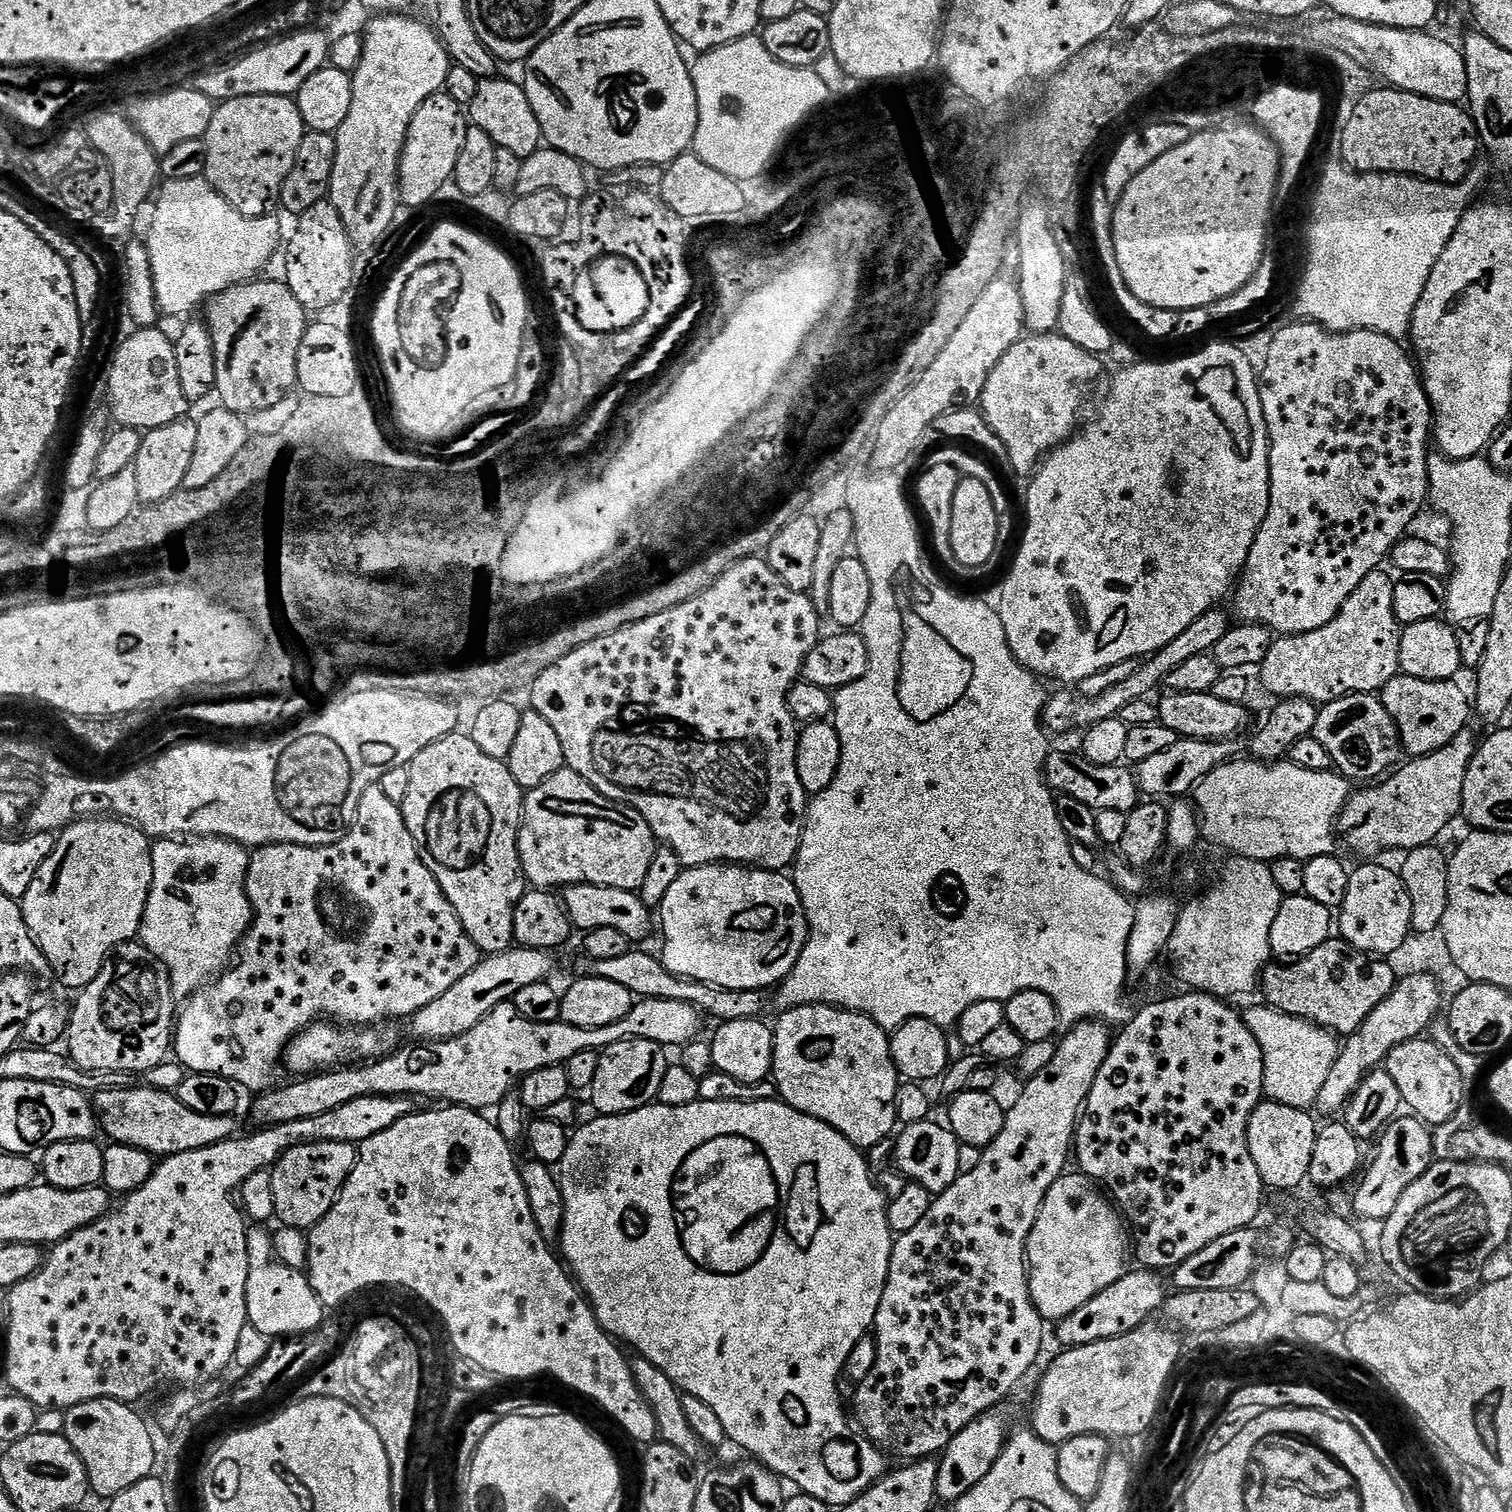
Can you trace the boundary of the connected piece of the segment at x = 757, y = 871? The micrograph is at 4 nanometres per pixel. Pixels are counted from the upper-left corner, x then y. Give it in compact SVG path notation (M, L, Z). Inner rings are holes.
M727 862L707 864L697 868L684 868L680 873L678 882L674 882L674 886L670 886L669 892L666 893L666 898L662 898L658 909L658 924L659 927L660 924L664 927L664 952L662 951L662 959L664 965L674 975L685 976L687 980L713 984L726 990L754 990L758 992L768 990L771 984L772 987L779 985L780 981L785 980L792 973L792 967L798 962L798 958L808 941L808 919L804 913L802 898L798 894L796 884L792 880L791 875L785 874L780 870L769 870L759 866L741 866Z

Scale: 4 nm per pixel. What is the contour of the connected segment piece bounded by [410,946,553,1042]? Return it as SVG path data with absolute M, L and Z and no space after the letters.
M513 946L507 952L499 952L493 956L485 955L466 978L454 982L442 998L430 1002L416 1015L411 1017L412 1032L417 1036L416 1040L441 1041L456 1039L467 1031L474 1029L478 1022L484 1018L500 1003L511 1001L512 997L523 990L525 986L534 986L534 982L545 982L552 972L551 951L542 948L522 948Z

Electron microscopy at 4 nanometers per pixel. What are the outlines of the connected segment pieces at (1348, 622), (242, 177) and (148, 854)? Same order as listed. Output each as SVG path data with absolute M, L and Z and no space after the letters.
M1384 570L1366 574L1362 582L1358 582L1358 590L1346 598L1342 610L1326 626L1313 632L1297 636L1277 635L1270 646L1270 654L1258 666L1260 680L1264 688L1275 698L1291 698L1297 696L1310 700L1317 706L1334 702L1343 696L1359 692L1379 693L1400 672L1400 634L1401 625L1396 622L1394 614L1394 580Z
M247 96L223 101L203 136L206 170L203 179L243 216L266 216L294 166L306 129L290 96Z
M80 818L68 825L59 833L54 850L42 862L38 874L34 874L34 882L30 882L30 890L26 890L22 907L24 910L24 921L36 937L36 944L42 950L42 954L48 959L48 967L68 988L82 990L104 969L104 964L111 957L112 952L119 944L127 944L135 941L140 934L140 923L144 920L146 902L150 894L150 886L154 878L154 866L152 865L152 845L153 841L146 835L141 828L135 824L130 824L126 820L119 818Z

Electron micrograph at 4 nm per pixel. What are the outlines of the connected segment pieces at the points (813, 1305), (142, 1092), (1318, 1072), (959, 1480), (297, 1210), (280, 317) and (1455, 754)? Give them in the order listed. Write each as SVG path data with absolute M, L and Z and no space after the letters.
M779 1098L763 1100L762 1102L706 1102L698 1099L690 1106L678 1106L677 1108L653 1102L647 1104L645 1108L639 1108L633 1112L618 1114L617 1116L597 1115L595 1119L590 1121L589 1124L582 1125L583 1123L581 1123L575 1129L577 1132L573 1131L571 1133L568 1149L558 1166L560 1189L562 1190L562 1198L566 1202L564 1228L560 1231L558 1248L561 1248L559 1248L559 1251L562 1253L563 1259L566 1261L567 1267L570 1269L580 1291L584 1293L588 1303L592 1305L596 1320L602 1326L602 1330L621 1345L627 1346L629 1344L636 1351L635 1355L639 1359L658 1366L658 1370L662 1370L662 1374L666 1374L666 1378L670 1378L670 1382L674 1382L681 1393L699 1398L701 1402L706 1402L706 1406L710 1406L710 1410L714 1410L714 1414L718 1414L725 1437L729 1441L733 1440L738 1447L745 1448L752 1455L749 1457L753 1461L763 1464L768 1471L775 1472L781 1481L787 1482L789 1480L796 1487L793 1489L799 1490L803 1495L818 1498L818 1502L829 1506L835 1506L835 1504L843 1506L856 1499L872 1484L875 1484L881 1476L885 1475L884 1460L886 1461L886 1456L869 1440L857 1435L850 1420L850 1425L848 1425L848 1420L844 1417L845 1405L841 1401L836 1384L842 1378L844 1363L846 1358L850 1358L850 1350L854 1350L854 1346L858 1346L860 1339L873 1331L876 1315L878 1314L878 1302L882 1302L882 1290L886 1290L886 1278L890 1270L890 1258L892 1257L894 1243L894 1233L890 1230L890 1222L888 1221L889 1200L885 1198L880 1190L879 1183L874 1179L874 1173L868 1167L865 1153L861 1149L855 1148L842 1134L838 1134L838 1130L834 1130L834 1126L830 1126L818 1118L810 1118L810 1114L802 1114L798 1110L794 1110Z
M147 1086L98 1091L94 1096L94 1107L99 1127L109 1136L107 1139L111 1143L151 1152L156 1158L202 1150L223 1140L231 1140L237 1135L236 1116L197 1114L171 1091Z
M1271 1006L1263 1007L1243 1009L1242 1015L1250 1034L1254 1034L1262 1050L1264 1095L1286 1106L1311 1109L1319 1101L1322 1086L1326 1086L1326 1078L1330 1078L1330 1070L1340 1055L1341 1045L1326 1028Z
M1000 1410L983 1412L977 1420L968 1423L954 1439L944 1447L942 1455L939 1457L936 1469L938 1478L936 1479L936 1499L943 1502L955 1502L965 1496L986 1474L990 1474L990 1466L1000 1457L1000 1451L1008 1442L1010 1427L1008 1420L1000 1413Z
M318 1142L291 1148L271 1169L274 1178L275 1219L283 1227L311 1230L340 1197L342 1186L354 1170L358 1148L355 1144Z
M256 278L236 284L211 297L203 309L203 312L205 311L203 319L212 339L216 359L215 395L217 397L220 395L221 407L243 416L258 410L270 409L297 387L298 349L310 323L307 309L294 297L293 291L285 281L278 278L264 279Z
M1471 727L1463 728L1437 752L1409 759L1409 764L1401 763L1383 782L1361 787L1364 788L1361 792L1360 789L1353 791L1335 826L1345 846L1361 852L1364 858L1376 858L1387 848L1411 850L1433 843L1435 836L1455 816L1461 815L1462 786L1478 747L1478 736L1472 731Z

